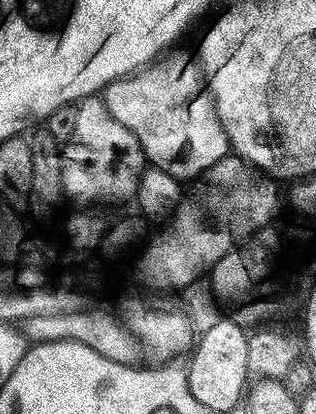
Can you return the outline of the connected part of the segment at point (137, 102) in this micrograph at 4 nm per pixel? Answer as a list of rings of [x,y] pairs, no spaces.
[[[171,51],[154,60],[138,73],[130,73],[128,77],[117,79],[108,85],[101,94],[101,99],[113,111],[113,119],[117,123],[125,123],[133,135],[137,135],[137,143],[141,143],[144,158],[154,168],[173,175],[180,183],[191,183],[200,178],[207,169],[229,153],[225,127],[221,127],[221,119],[215,110],[215,102],[205,88],[205,78],[198,60],[187,53]]]

